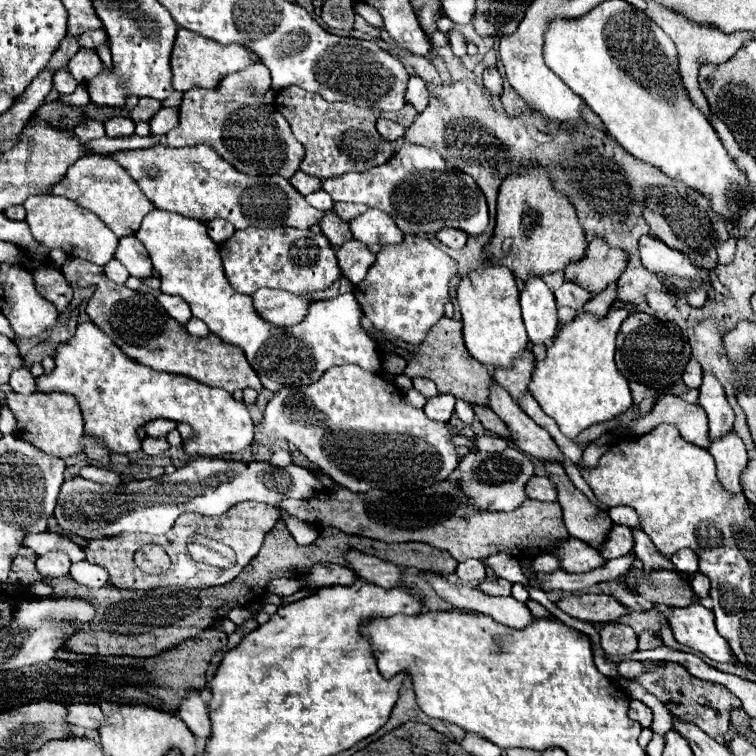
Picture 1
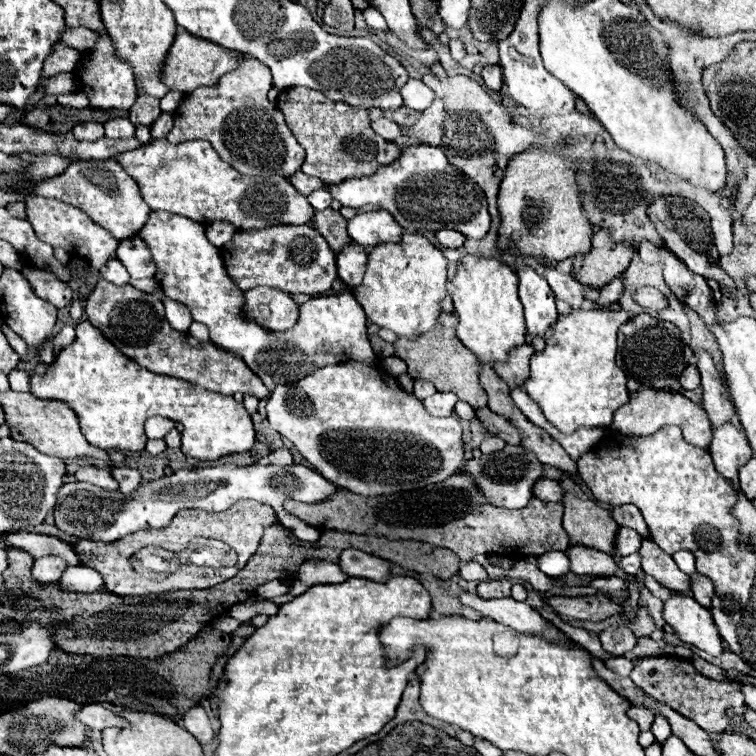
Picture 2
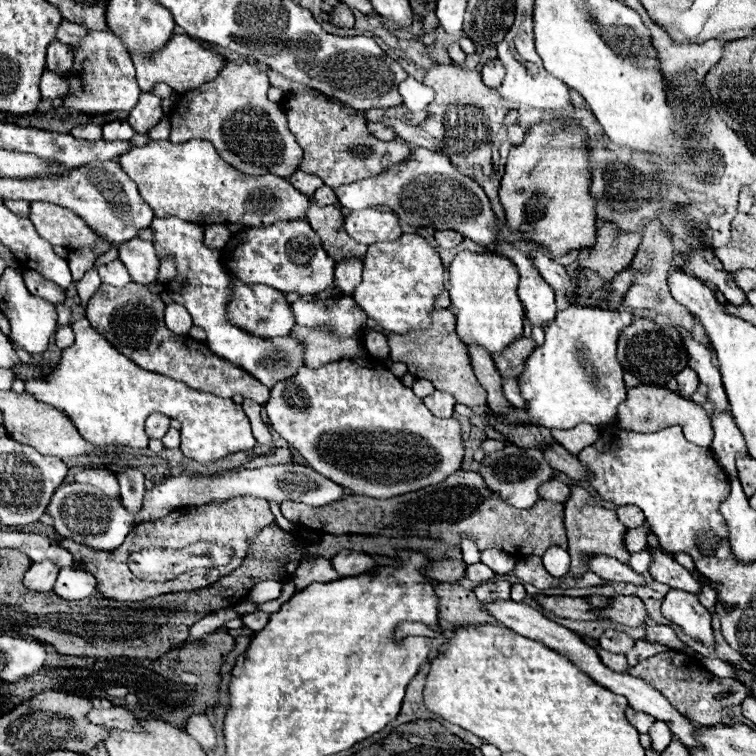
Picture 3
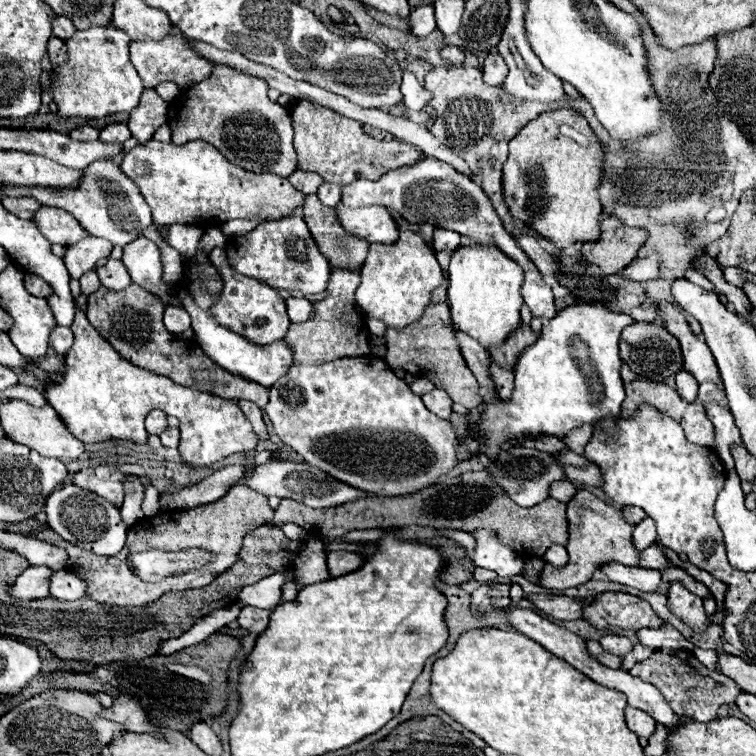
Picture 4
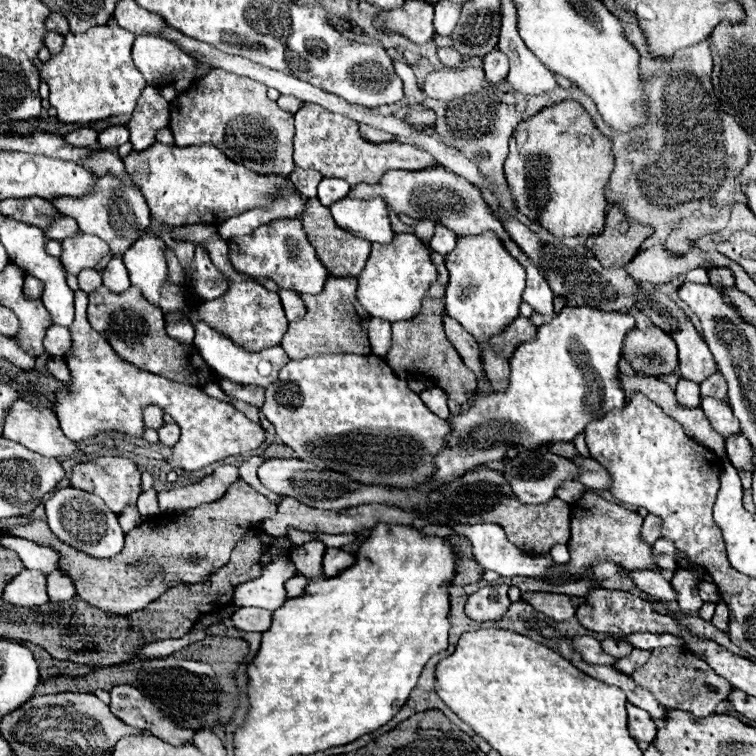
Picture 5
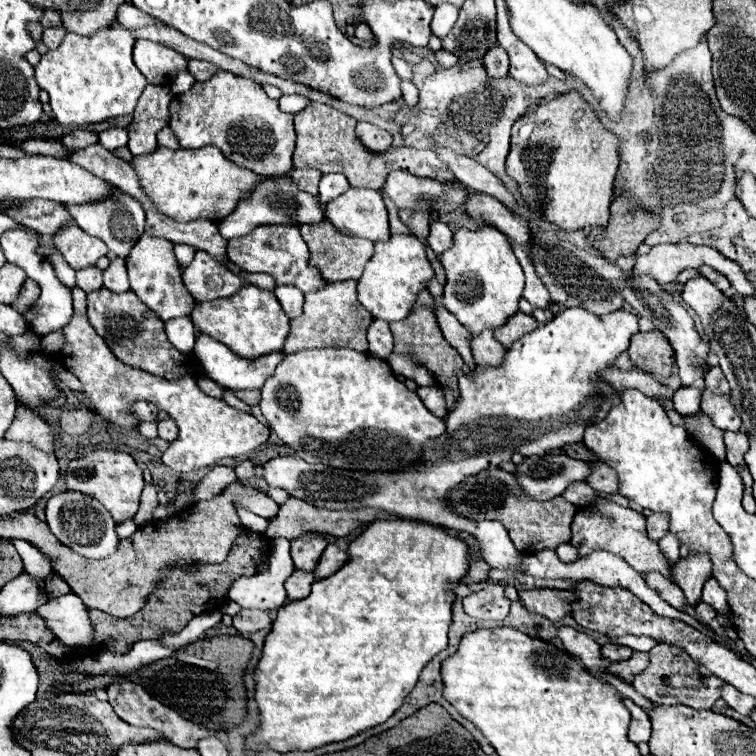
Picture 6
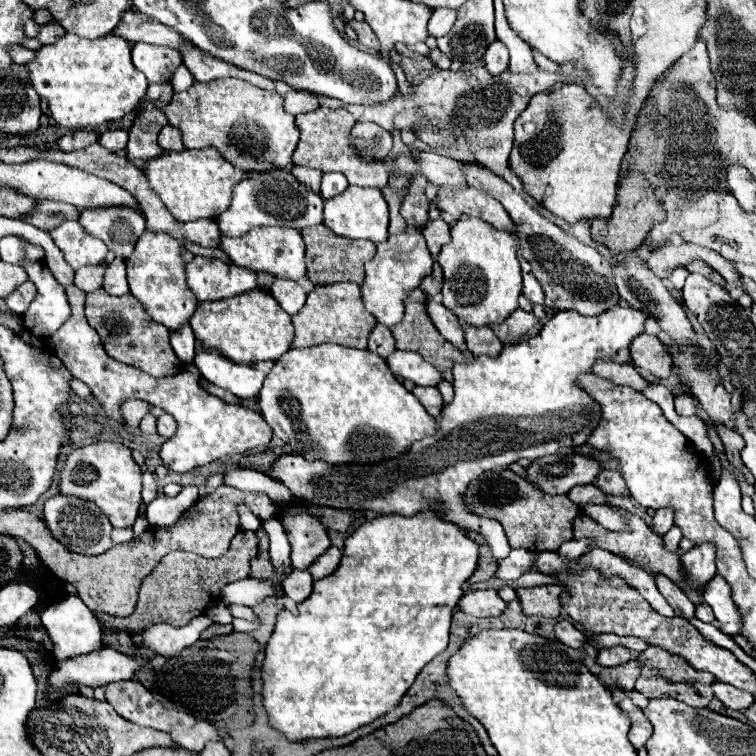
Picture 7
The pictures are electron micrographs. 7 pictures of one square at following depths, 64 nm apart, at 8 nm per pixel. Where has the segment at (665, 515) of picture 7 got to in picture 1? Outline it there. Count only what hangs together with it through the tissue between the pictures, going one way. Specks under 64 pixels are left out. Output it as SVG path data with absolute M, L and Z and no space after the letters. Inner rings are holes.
M614 524L612 532L608 534L608 540L604 542L602 548L598 548L600 554L606 558L606 560L612 560L612 558L620 558L620 556L626 556L634 550L634 538L632 538L632 530L628 526L618 526Z

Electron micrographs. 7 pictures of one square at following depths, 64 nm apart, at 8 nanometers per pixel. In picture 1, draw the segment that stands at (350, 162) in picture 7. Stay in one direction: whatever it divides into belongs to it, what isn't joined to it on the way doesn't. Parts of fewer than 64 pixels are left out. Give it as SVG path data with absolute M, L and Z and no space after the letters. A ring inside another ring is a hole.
M288 86L288 88L278 90L274 104L286 116L288 124L292 126L292 132L294 132L296 140L306 148L306 156L300 164L300 170L310 174L310 176L338 178L346 172L368 172L368 170L388 162L394 156L394 146L376 132L376 128L374 128L376 116L370 108L358 108L358 106L348 104L348 102L326 102L320 94L306 92L298 86Z

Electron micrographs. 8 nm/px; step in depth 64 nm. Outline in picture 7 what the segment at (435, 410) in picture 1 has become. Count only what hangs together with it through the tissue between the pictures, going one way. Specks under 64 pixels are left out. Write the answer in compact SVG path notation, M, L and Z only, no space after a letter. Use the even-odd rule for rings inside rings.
M416 386L416 388L412 390L412 394L420 400L420 404L426 408L426 412L428 412L430 416L434 416L434 418L440 416L444 404L442 404L442 396L440 396L440 392L438 392L434 386L428 386L428 388L424 388L424 386Z

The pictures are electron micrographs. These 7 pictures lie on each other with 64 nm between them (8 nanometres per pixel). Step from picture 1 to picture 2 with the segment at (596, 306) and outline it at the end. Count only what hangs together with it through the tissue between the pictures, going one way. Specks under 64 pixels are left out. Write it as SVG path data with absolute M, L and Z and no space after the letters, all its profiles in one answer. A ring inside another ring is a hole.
M614 278L610 284L606 284L602 290L600 290L600 298L596 300L598 306L606 306L606 304L612 304L612 302L618 302L620 296L624 294L624 278Z

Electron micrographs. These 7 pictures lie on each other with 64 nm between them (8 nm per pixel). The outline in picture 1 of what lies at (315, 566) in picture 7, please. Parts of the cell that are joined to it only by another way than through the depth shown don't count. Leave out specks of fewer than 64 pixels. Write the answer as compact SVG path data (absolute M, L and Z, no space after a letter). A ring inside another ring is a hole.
M350 550L346 554L346 560L348 560L348 568L352 568L352 572L356 572L356 576L360 576L362 580L372 582L376 586L388 588L388 586L396 586L396 584L404 582L402 572L392 562L384 562L376 556L368 556L358 550Z

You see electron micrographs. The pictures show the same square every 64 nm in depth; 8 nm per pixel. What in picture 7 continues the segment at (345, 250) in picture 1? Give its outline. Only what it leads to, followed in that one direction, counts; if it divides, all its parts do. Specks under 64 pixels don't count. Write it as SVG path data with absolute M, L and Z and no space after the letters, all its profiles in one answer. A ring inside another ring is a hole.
M338 282L330 286L316 286L304 304L304 308L292 316L292 324L296 330L292 348L316 346L316 344L342 344L350 348L366 348L368 336L378 324L378 320L364 308L360 286L354 282Z

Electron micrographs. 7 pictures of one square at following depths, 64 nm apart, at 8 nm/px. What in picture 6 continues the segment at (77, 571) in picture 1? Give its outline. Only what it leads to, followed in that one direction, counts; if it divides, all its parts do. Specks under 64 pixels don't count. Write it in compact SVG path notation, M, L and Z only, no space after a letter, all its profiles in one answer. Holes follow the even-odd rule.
M54 572L46 578L46 590L50 596L64 596L64 594L72 592L70 586L60 580L60 576L54 576Z

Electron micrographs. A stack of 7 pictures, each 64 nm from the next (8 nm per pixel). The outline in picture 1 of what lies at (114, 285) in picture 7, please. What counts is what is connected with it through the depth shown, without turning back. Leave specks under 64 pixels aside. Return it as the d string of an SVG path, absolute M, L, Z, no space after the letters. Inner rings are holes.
M114 258L104 266L104 274L106 274L114 284L124 284L124 282L128 280L128 270L126 270L120 262L116 262Z

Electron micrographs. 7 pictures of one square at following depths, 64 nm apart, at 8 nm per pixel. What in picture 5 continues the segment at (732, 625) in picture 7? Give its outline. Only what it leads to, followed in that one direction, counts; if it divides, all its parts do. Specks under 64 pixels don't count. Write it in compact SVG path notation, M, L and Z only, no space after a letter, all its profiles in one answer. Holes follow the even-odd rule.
M702 582L700 584L700 596L704 602L718 604L718 600L720 600L720 594L718 594L718 588L714 582Z

